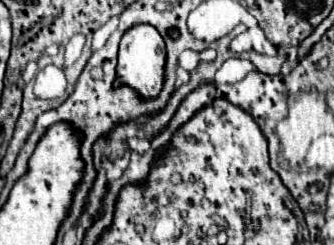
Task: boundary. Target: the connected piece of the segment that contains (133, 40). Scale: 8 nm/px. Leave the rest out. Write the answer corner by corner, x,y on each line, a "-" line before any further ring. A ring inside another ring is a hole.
153,25
131,27
119,45
119,65
117,65
117,85
133,87
141,97
157,97
163,85
163,65
165,65
165,43

